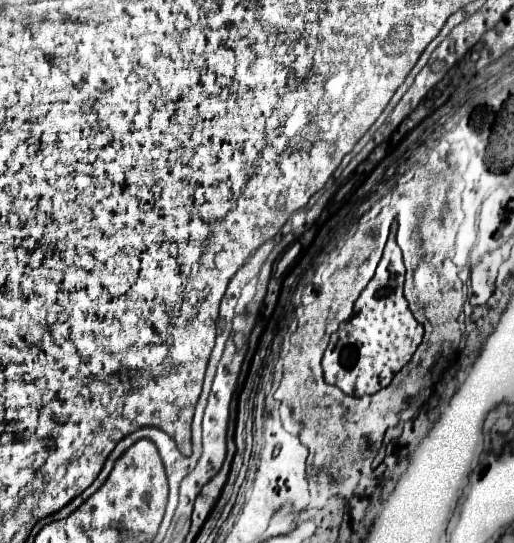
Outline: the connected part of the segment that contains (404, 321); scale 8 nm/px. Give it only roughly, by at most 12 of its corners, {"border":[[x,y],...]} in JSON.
{"border":[[388,239],[376,275],[322,359],[352,397],[386,387],[424,327]]}

